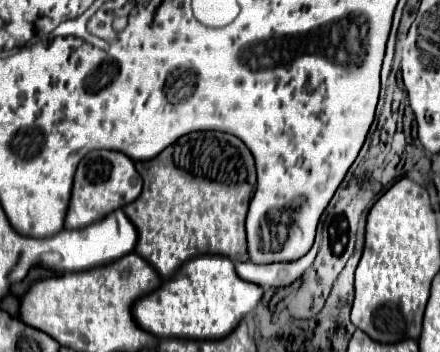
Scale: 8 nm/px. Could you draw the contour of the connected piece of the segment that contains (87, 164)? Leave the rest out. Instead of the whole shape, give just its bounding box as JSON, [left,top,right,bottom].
[65,150,143,228]

